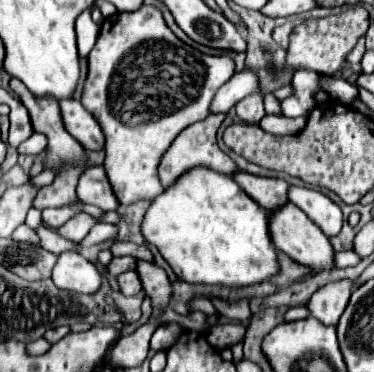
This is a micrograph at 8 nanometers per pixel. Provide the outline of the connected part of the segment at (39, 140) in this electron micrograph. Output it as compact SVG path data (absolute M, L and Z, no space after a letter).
M31 134L31 136L17 148L17 152L19 152L19 156L29 156L29 154L37 156L37 154L41 154L41 152L45 150L45 146L47 146L47 138L45 138L43 134Z

